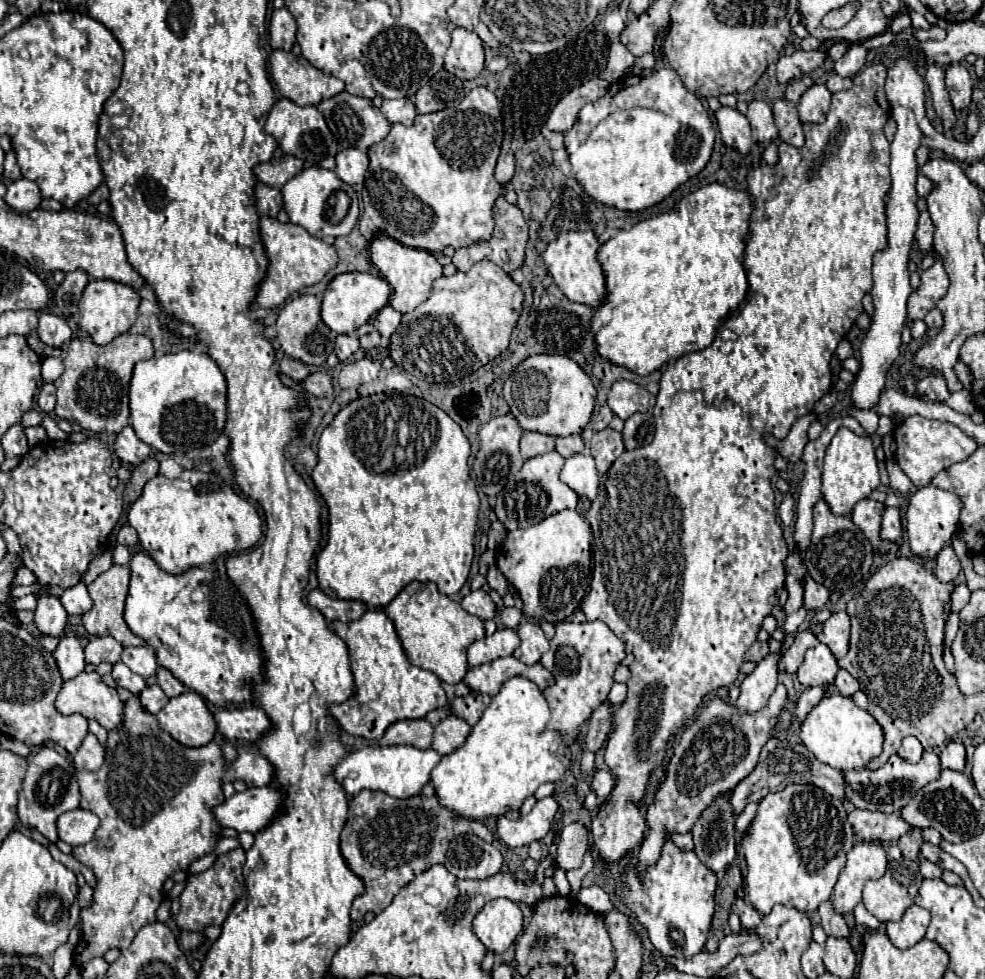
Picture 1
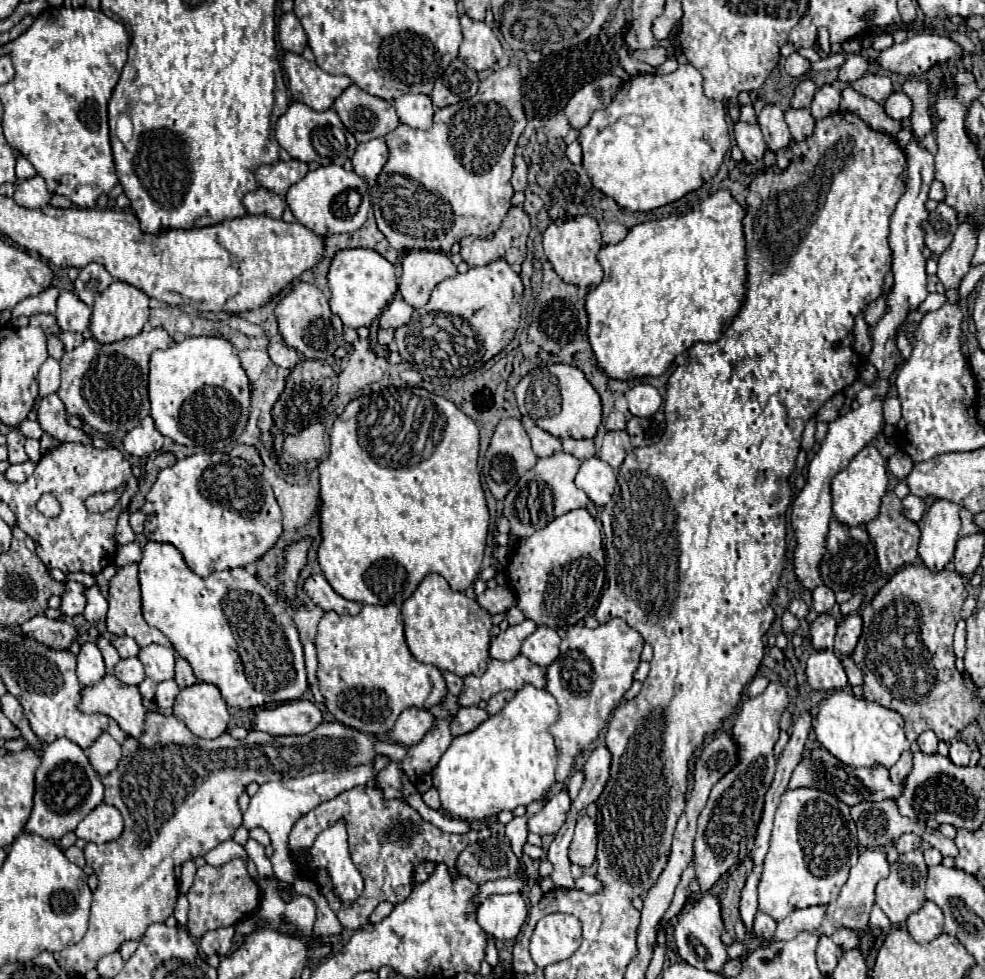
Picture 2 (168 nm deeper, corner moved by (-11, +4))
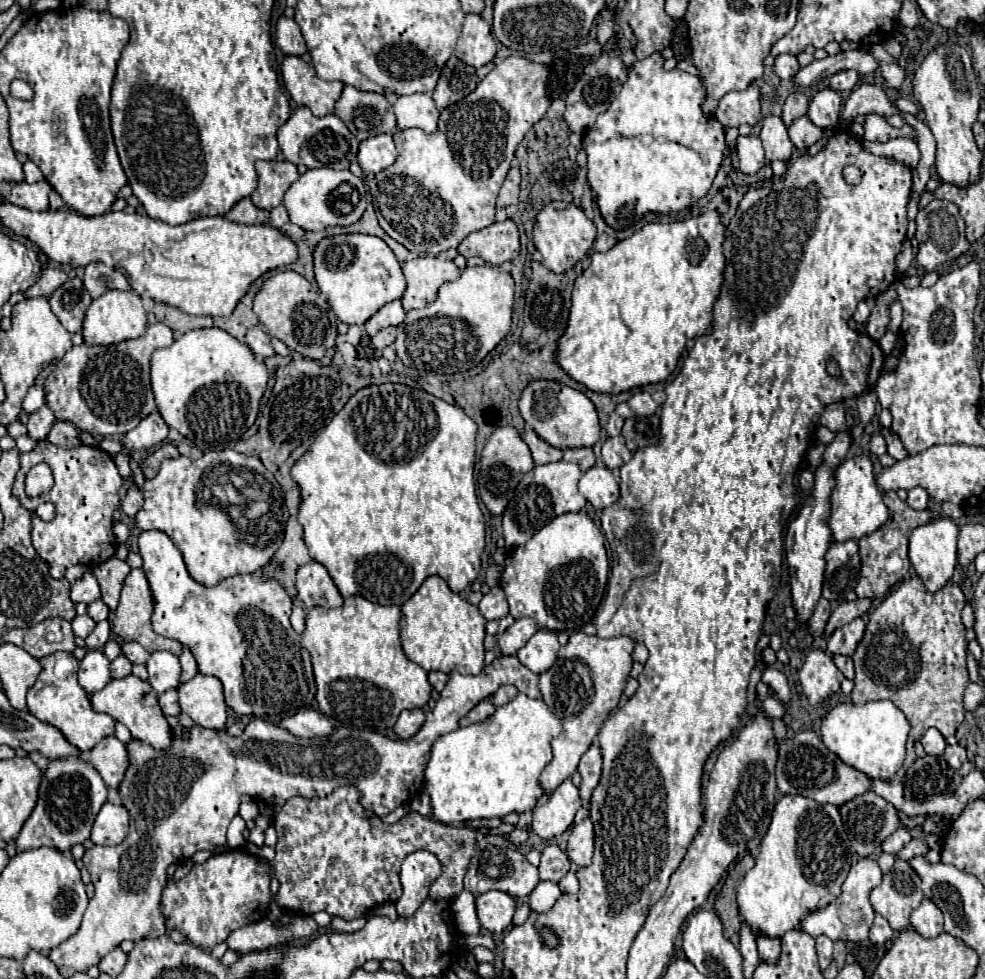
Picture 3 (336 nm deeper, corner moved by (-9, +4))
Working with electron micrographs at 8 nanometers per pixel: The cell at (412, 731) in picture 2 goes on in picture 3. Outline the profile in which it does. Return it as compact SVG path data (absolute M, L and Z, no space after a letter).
M421 709L403 711L399 715L399 721L395 723L395 733L399 739L411 739L421 729L423 723L425 723L425 713Z

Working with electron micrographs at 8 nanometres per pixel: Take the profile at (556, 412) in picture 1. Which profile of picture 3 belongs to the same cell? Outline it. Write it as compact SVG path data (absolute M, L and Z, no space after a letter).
M539 379L539 381L531 381L523 391L521 391L521 399L519 399L519 411L521 417L525 419L527 425L531 425L537 435L541 439L545 439L549 445L565 449L565 447L593 447L599 441L599 419L597 419L597 409L591 403L589 397L585 397L585 393L567 387L567 385L559 385L557 381L547 381L547 379Z

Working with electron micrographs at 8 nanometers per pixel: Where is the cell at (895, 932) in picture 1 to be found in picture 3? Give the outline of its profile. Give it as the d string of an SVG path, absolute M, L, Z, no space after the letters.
M923 899L921 905L911 913L911 927L925 939L937 937L943 933L943 913L933 901Z

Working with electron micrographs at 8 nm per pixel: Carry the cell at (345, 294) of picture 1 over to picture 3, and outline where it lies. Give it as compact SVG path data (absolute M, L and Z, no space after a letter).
M335 235L325 237L315 247L315 277L339 321L347 325L365 325L385 303L401 299L405 277L393 251L383 239L371 235Z

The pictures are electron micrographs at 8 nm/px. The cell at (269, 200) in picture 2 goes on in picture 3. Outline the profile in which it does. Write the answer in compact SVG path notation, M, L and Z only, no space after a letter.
M245 197L239 203L235 203L235 207L225 215L225 219L237 221L237 223L247 223L247 225L259 225L259 223L269 221L269 211L255 207L253 201L249 197Z

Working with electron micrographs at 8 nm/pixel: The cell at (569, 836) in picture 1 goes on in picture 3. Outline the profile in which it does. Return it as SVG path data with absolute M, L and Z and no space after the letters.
M583 819L579 825L573 827L567 839L567 855L573 863L587 867L593 857L593 823L591 819Z

